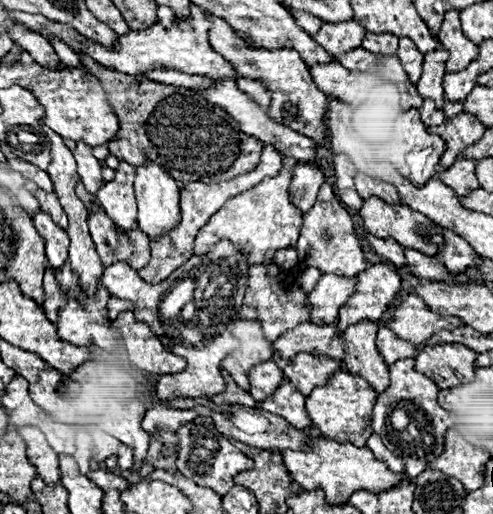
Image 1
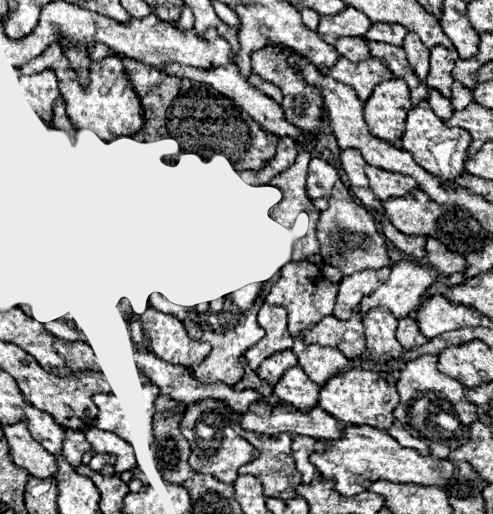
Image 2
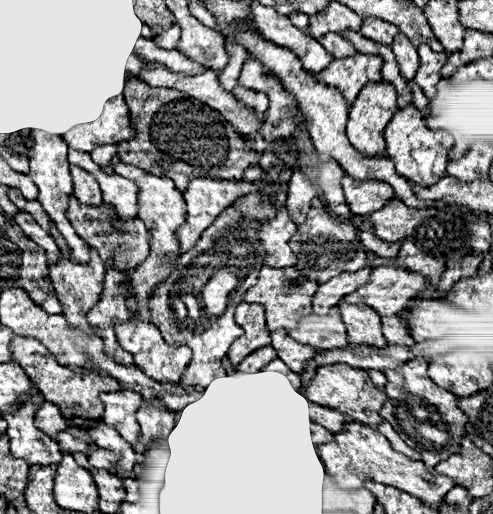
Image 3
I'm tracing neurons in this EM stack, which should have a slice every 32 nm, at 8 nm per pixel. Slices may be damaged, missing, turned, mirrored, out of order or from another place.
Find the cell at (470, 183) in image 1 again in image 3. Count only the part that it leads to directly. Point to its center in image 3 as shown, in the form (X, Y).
(475, 164)

